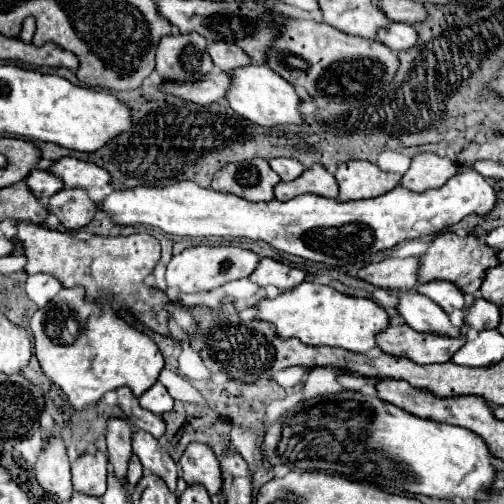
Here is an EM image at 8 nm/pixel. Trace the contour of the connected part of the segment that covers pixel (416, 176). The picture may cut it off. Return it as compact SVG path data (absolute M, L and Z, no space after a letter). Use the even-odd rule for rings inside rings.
M422 152L412 158L408 172L402 176L400 186L424 192L428 188L440 188L446 180L456 174L456 164L448 158L440 158L432 152Z

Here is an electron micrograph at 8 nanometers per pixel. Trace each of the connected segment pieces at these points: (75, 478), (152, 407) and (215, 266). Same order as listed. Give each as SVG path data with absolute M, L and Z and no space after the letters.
M102 452L84 454L72 464L72 484L76 492L88 496L104 496L108 478L108 456Z
M156 382L152 388L148 388L140 398L140 406L154 412L154 414L164 414L170 412L174 406L172 396L168 394L168 390L164 388L162 382Z
M192 246L184 252L172 256L172 260L166 266L166 288L178 290L184 294L194 294L202 290L214 290L218 286L224 286L226 282L240 280L252 274L252 270L258 264L258 256L246 248L240 246Z

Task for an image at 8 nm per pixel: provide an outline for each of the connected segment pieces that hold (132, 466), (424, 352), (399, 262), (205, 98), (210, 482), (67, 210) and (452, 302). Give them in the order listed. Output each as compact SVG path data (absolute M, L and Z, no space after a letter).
M132 456L130 458L130 464L128 464L128 476L126 476L126 480L128 480L128 488L132 490L138 482L140 482L140 478L142 478L142 464L140 464L140 460L136 458L136 456Z
M408 324L388 326L384 332L376 334L376 346L392 356L404 356L416 364L448 362L452 354L466 344L468 328L462 326L460 338L446 338L436 334L416 332Z
M386 258L380 264L368 264L362 268L356 278L388 290L408 290L416 286L416 258Z
M214 70L214 72L206 74L200 82L192 82L192 84L190 82L188 84L168 82L168 84L162 84L162 90L172 96L196 102L196 104L212 104L212 102L226 98L230 84L232 84L232 80L226 72Z
M190 444L180 458L180 466L182 478L188 486L200 484L208 490L210 496L222 490L222 474L218 468L218 460L206 444Z
M62 188L50 198L48 212L54 214L68 230L76 230L94 218L96 204L88 198L86 190Z
M450 282L418 284L416 292L422 294L422 296L428 296L430 300L434 300L446 314L452 314L452 310L464 308L464 304L466 304L464 294L456 286L452 286Z

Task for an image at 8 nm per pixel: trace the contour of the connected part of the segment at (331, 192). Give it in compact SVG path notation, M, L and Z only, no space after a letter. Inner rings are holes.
M314 164L310 170L302 172L292 182L278 182L276 184L276 200L290 200L300 194L316 194L324 198L336 198L338 196L338 184L330 172L324 170L322 164Z

